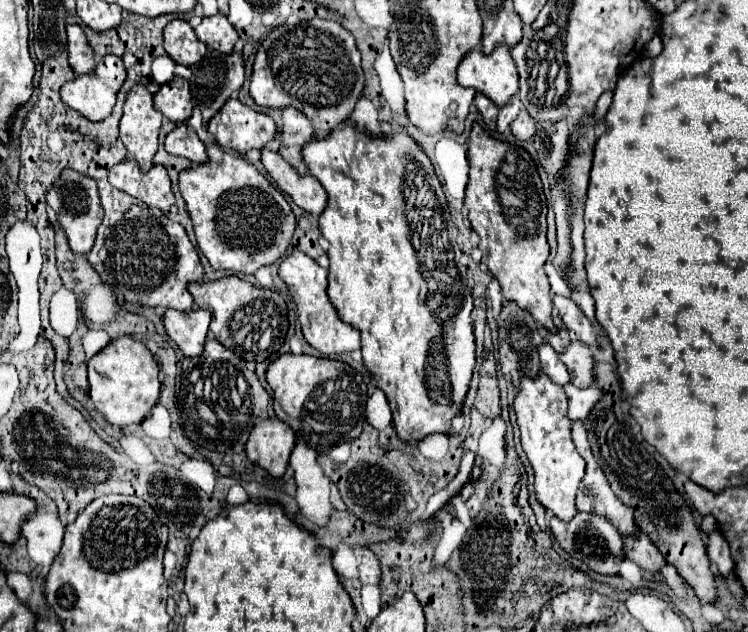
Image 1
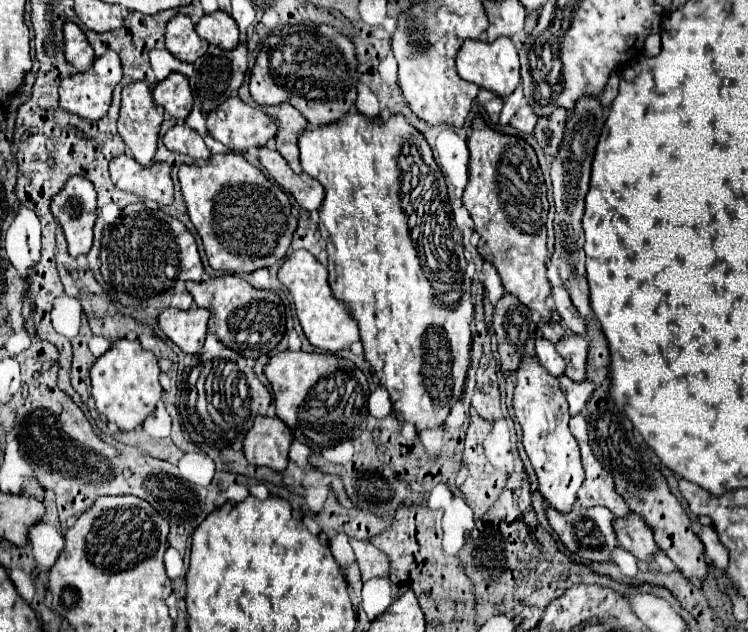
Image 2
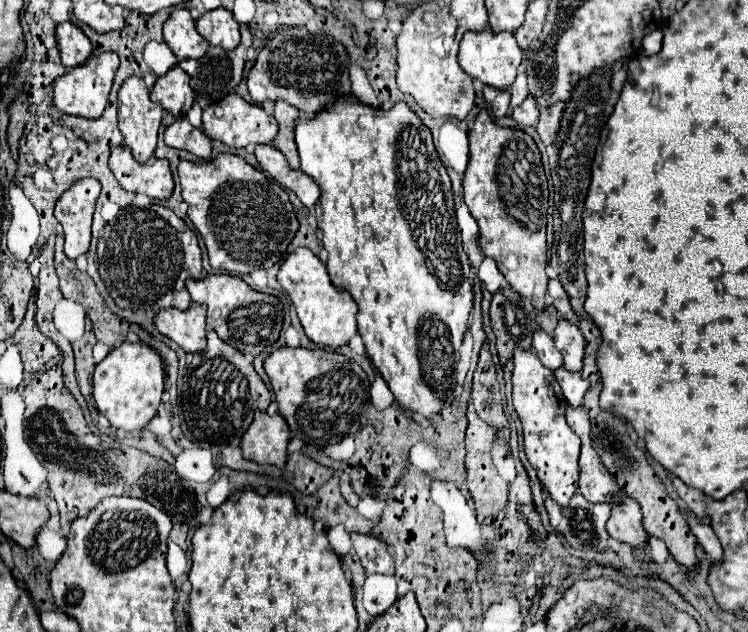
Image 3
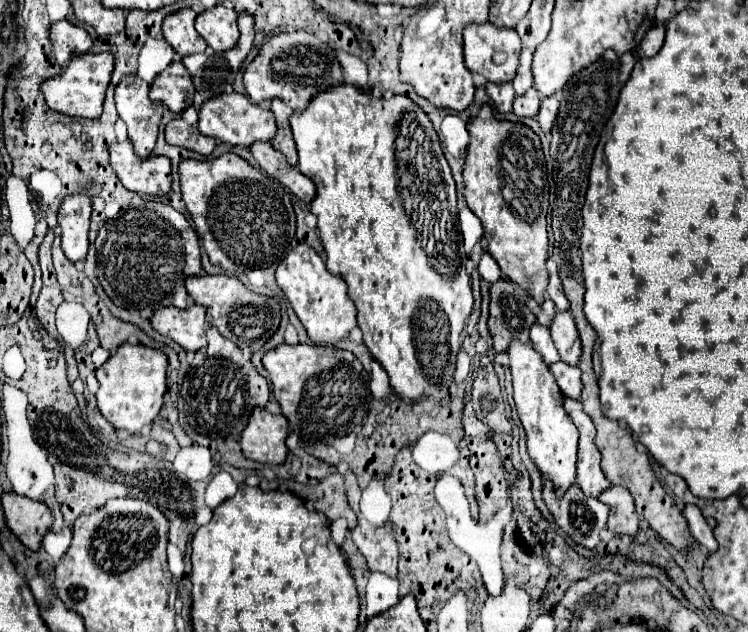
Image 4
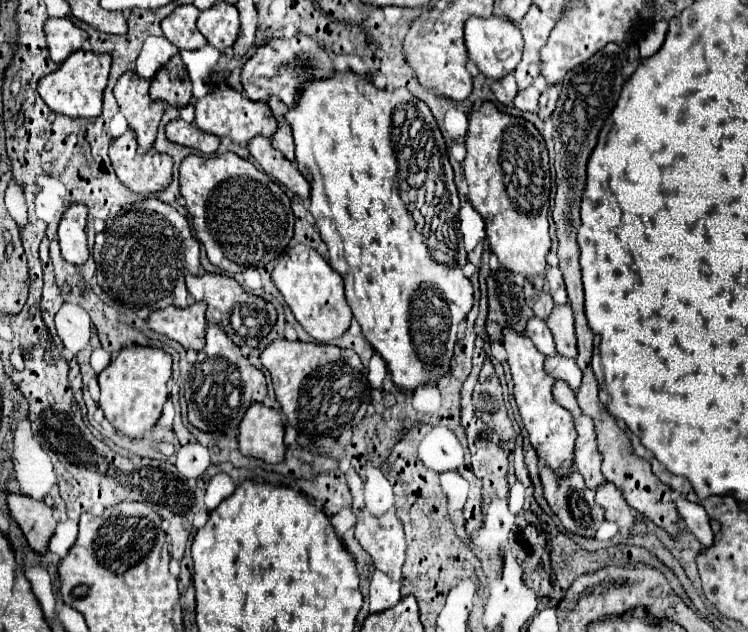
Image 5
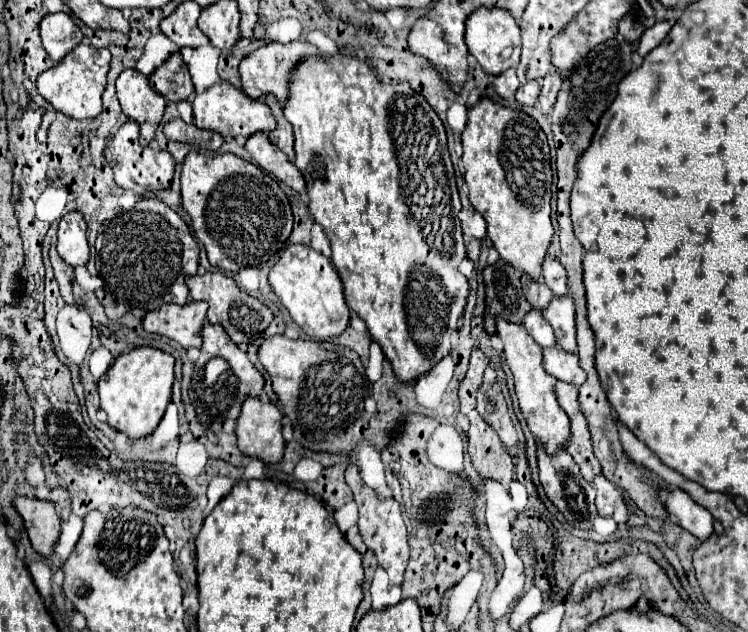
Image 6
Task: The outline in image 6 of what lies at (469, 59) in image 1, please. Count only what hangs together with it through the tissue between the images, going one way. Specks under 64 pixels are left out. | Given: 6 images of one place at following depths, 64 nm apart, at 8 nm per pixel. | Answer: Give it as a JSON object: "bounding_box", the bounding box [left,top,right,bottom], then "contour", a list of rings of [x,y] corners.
{"bounding_box":[466,8,520,74],"contour":[[[478,8],[474,14],[466,20],[466,46],[468,52],[478,60],[482,70],[486,74],[502,74],[508,68],[514,68],[520,60],[520,28],[512,16],[508,16],[508,10],[500,8]]]}

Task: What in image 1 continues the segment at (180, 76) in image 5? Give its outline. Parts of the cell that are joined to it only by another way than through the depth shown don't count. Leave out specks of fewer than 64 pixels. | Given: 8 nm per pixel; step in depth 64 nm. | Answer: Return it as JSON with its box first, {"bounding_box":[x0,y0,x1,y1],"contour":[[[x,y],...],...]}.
{"bounding_box":[154,78,192,124],"contour":[[[174,78],[170,84],[164,84],[154,96],[154,108],[162,112],[170,122],[184,124],[192,116],[192,94],[188,80]]]}

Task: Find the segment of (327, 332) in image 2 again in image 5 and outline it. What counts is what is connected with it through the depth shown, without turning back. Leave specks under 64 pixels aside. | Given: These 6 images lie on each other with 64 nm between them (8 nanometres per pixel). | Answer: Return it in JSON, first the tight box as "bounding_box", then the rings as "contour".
{"bounding_box":[272,244,354,344],"contour":[[[298,244],[286,256],[282,256],[278,266],[272,270],[272,280],[282,292],[296,320],[316,342],[324,344],[336,340],[350,328],[354,316],[344,296],[344,280],[312,246]]]}

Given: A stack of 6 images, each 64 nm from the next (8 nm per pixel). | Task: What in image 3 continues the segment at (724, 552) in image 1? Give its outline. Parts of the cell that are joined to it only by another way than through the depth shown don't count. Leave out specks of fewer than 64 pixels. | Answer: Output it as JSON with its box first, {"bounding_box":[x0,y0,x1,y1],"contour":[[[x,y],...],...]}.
{"bounding_box":[690,518,722,564],"contour":[[[690,518],[690,528],[692,528],[694,536],[698,538],[700,546],[704,548],[704,552],[712,558],[714,564],[718,564],[722,560],[722,546],[720,546],[714,530],[710,526],[706,526],[706,524],[698,524],[696,518]]]}

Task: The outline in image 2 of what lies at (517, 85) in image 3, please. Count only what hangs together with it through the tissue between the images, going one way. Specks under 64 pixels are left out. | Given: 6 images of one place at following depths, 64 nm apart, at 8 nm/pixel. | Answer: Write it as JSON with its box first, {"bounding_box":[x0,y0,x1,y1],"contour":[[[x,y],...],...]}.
{"bounding_box":[498,84,524,126],"contour":[[[518,84],[518,88],[504,100],[504,108],[500,112],[500,122],[498,124],[506,126],[512,120],[512,116],[518,112],[522,102],[524,102],[524,92],[522,92],[522,84]]]}

